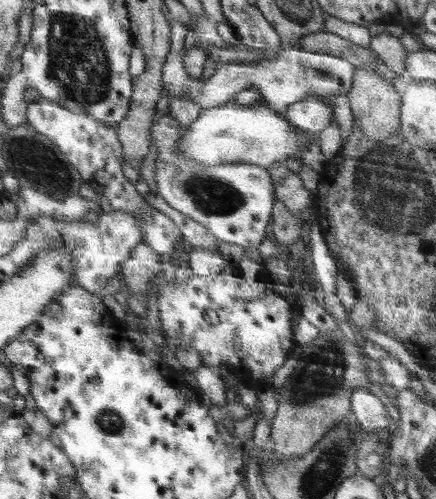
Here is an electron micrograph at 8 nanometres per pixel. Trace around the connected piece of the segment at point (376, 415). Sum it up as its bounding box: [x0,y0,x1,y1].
[351,388,391,433]

